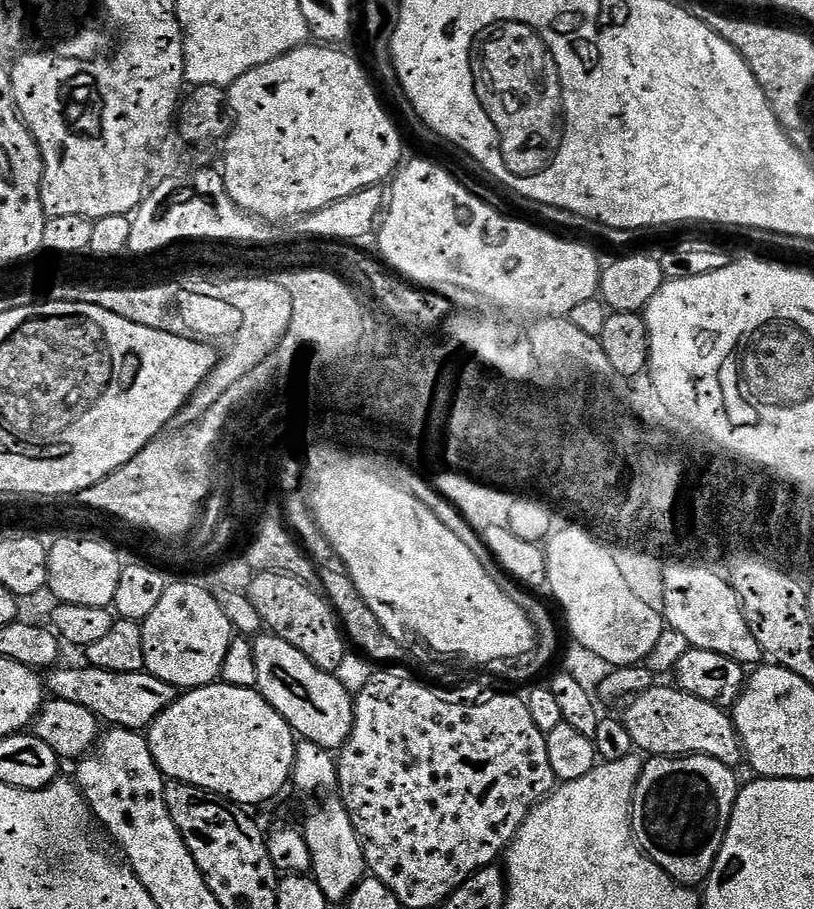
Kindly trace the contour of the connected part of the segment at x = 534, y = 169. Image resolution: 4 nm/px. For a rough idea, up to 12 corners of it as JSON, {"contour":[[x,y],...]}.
{"contour":[[482,26],[470,70],[510,176],[552,171],[566,90],[541,28]]}

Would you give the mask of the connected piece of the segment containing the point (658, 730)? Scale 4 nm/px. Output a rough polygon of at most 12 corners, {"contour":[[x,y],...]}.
{"contour":[[655,686],[622,713],[641,753],[736,766],[725,709]]}

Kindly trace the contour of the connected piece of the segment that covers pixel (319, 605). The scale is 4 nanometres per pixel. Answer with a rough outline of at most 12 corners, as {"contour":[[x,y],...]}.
{"contour":[[258,572],[246,595],[271,635],[335,674],[346,636],[315,587]]}

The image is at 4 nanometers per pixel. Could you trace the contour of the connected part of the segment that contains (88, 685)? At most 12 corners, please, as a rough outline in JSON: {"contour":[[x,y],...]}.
{"contour":[[57,666],[46,688],[105,725],[146,730],[178,690],[146,670]]}

